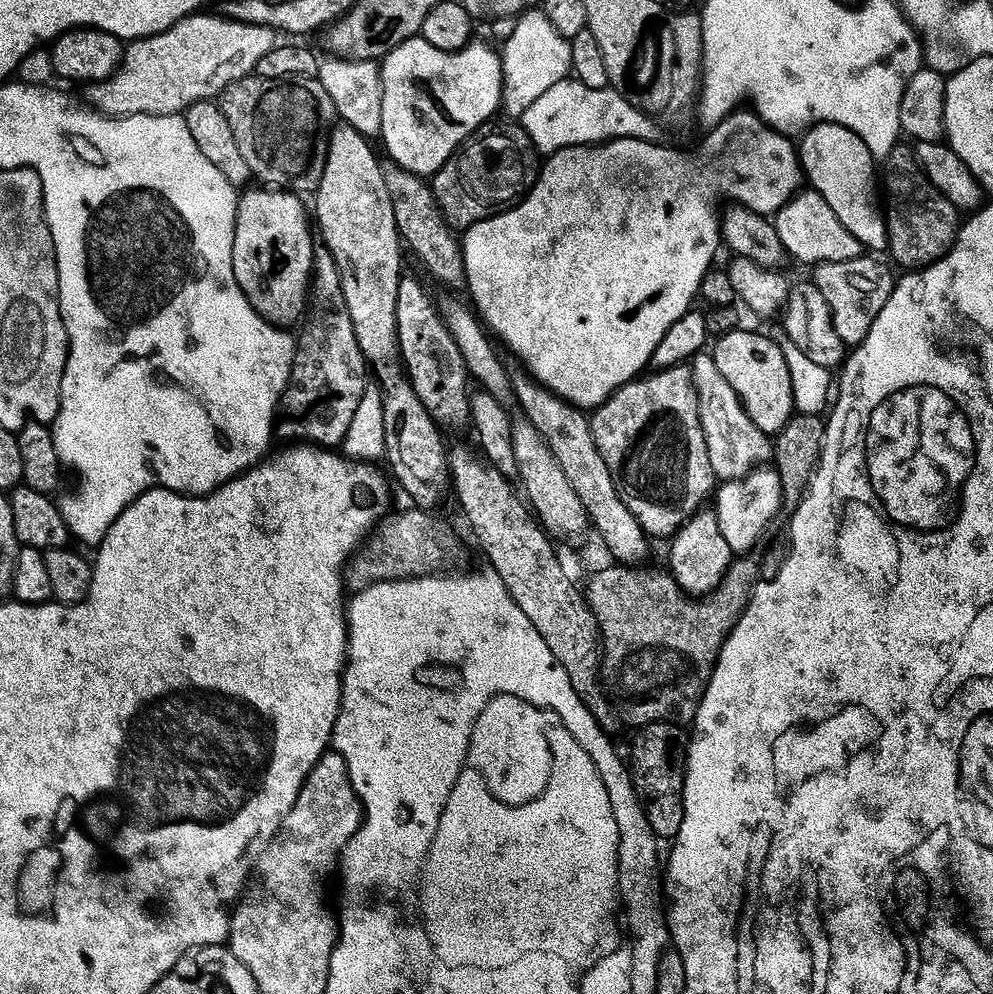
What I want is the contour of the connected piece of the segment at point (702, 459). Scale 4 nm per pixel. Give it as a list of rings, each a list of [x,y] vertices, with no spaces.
[[[687,363],[661,368],[628,381],[594,409],[590,423],[594,446],[598,446],[598,454],[602,454],[606,470],[610,470],[618,498],[622,498],[626,510],[634,514],[649,537],[671,537],[703,505],[700,503],[713,495],[714,469],[710,466],[710,454],[706,450],[706,438],[702,434],[698,414],[698,394],[692,381],[691,367]]]

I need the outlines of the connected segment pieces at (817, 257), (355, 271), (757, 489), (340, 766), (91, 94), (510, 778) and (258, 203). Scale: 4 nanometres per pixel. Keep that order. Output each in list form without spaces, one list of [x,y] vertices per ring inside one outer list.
[[[813,190],[797,191],[796,195],[783,204],[774,213],[776,233],[782,242],[785,253],[804,264],[815,266],[826,262],[846,262],[850,258],[858,258],[862,247],[857,238],[838,222],[838,217],[830,210],[829,203],[822,194]]]
[[[337,122],[332,126],[332,132],[328,135],[328,149],[326,150],[326,166],[322,170],[322,182],[318,182],[314,199],[316,199],[316,216],[314,212],[314,224],[318,229],[318,236],[322,239],[323,247],[330,250],[330,254],[334,258],[334,266],[338,266],[338,278],[342,286],[342,298],[346,298],[346,310],[350,314],[350,322],[354,322],[354,338],[358,338],[358,346],[364,352],[364,359],[376,371],[379,387],[382,389],[384,399],[384,409],[382,410],[382,422],[384,423],[385,436],[385,450],[383,459],[392,467],[392,476],[400,483],[400,488],[409,496],[411,503],[420,509],[432,510],[436,503],[440,500],[440,495],[444,492],[444,487],[447,489],[450,484],[450,473],[448,470],[448,456],[446,453],[446,443],[440,438],[441,429],[435,420],[432,419],[431,414],[423,408],[422,402],[418,400],[418,395],[414,392],[411,382],[405,375],[405,370],[402,367],[400,350],[396,340],[396,324],[395,324],[395,303],[398,302],[398,286],[402,275],[400,269],[400,248],[402,252],[402,241],[400,234],[396,230],[396,223],[394,222],[394,206],[390,198],[390,190],[386,190],[386,182],[384,181],[384,170],[382,167],[382,160],[376,157],[376,152],[371,148],[369,137],[364,136],[358,130],[354,130],[354,126]]]
[[[757,466],[747,475],[728,478],[721,488],[719,485],[714,492],[715,500],[714,511],[718,530],[722,530],[722,538],[726,538],[733,554],[748,554],[753,551],[751,548],[755,546],[760,531],[775,518],[780,503],[785,503],[786,497],[775,467]]]
[[[329,750],[318,758],[298,790],[294,806],[285,816],[288,817],[288,832],[312,832],[312,836],[320,836],[320,828],[328,828],[328,836],[336,836],[336,840],[355,836],[362,819],[360,799],[350,782],[346,762],[335,750]]]
[[[219,14],[184,16],[174,26],[153,36],[131,41],[119,68],[105,80],[89,83],[87,103],[106,116],[171,116],[199,100],[212,100],[230,82],[255,73],[262,54],[278,43],[278,33],[265,24],[247,24]]]
[[[500,693],[488,700],[472,728],[469,765],[482,774],[493,797],[508,805],[524,805],[540,796],[552,768],[550,727],[559,723],[552,710],[542,710],[521,696]]]
[[[267,186],[255,187],[241,191],[236,201],[236,221],[232,243],[234,278],[242,294],[246,294],[252,309],[261,318],[277,326],[292,326],[304,315],[312,279],[312,249],[314,247],[312,236],[314,240],[314,232],[310,227],[310,216],[309,213],[308,216],[304,213],[304,204],[300,201],[303,199],[297,193]]]

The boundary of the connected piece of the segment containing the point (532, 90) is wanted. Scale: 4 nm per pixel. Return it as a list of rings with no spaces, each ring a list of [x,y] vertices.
[[[529,10],[515,17],[512,33],[504,44],[504,52],[499,53],[500,69],[504,75],[504,85],[500,91],[500,102],[505,117],[519,118],[537,98],[550,90],[554,82],[569,79],[572,63],[570,62],[569,37],[558,34],[549,22],[543,10]]]

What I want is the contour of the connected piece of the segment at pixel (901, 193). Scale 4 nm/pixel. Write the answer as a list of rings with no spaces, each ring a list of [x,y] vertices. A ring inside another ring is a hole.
[[[897,144],[885,160],[894,178],[893,190],[888,196],[890,206],[884,214],[888,254],[902,266],[901,269],[924,268],[952,248],[959,232],[960,212],[926,179],[909,145]]]

